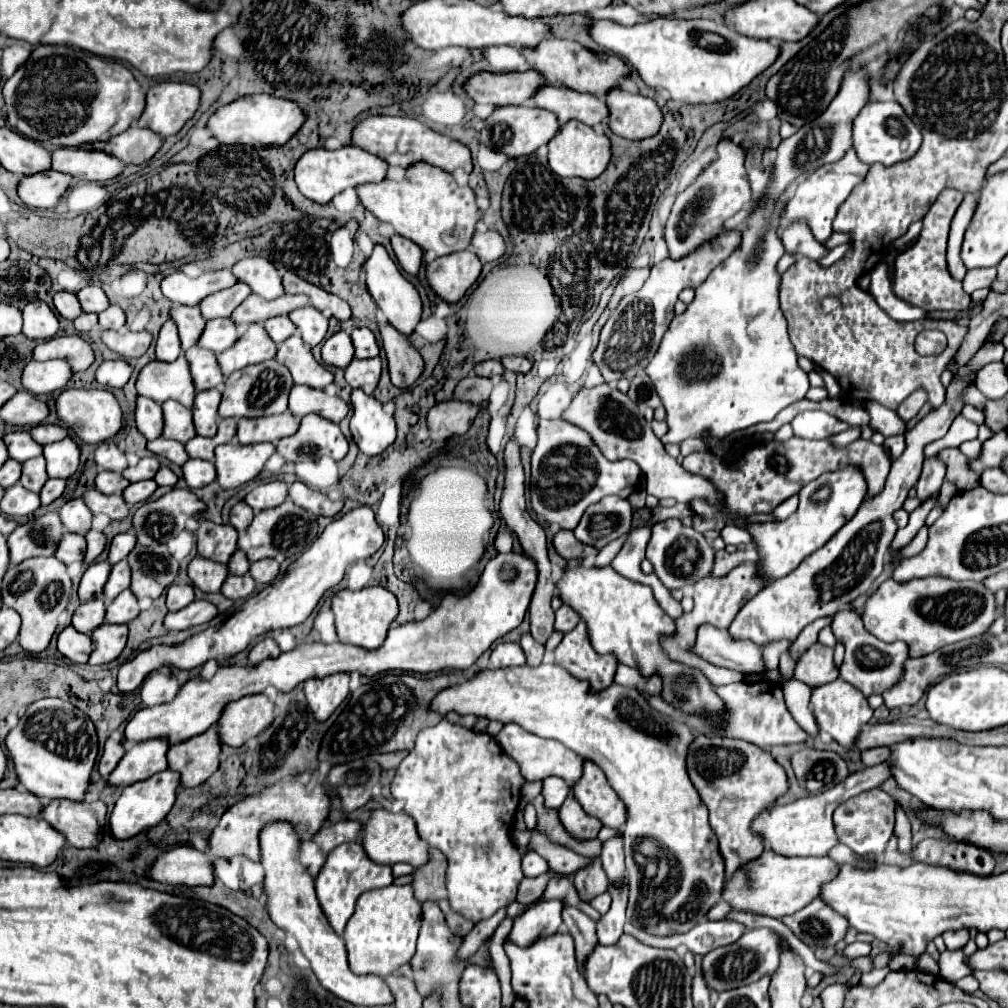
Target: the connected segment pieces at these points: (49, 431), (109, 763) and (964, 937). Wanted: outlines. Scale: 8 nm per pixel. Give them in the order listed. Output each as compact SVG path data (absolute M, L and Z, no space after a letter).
M37 424L37 426L33 426L33 428L29 430L29 434L31 434L31 438L33 438L37 444L45 446L45 444L49 444L49 442L63 440L63 438L67 436L67 430L65 430L63 426L57 426L57 424Z
M107 740L107 742L105 742L103 756L101 756L99 766L97 766L99 774L101 774L103 778L107 778L107 776L111 774L111 770L117 766L117 762L123 758L123 754L125 754L123 744L117 744L117 742L113 742L113 740Z
M961 928L961 930L947 930L943 934L943 940L947 944L949 950L959 950L967 940L969 940L969 930Z

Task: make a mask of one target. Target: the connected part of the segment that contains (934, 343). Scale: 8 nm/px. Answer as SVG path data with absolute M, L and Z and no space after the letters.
M925 330L917 336L915 340L915 348L919 354L923 356L931 356L931 354L941 354L947 346L947 340L941 332L935 332L935 330Z

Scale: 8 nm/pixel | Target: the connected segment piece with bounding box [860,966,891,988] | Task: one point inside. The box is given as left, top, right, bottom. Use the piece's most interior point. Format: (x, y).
(872, 978)

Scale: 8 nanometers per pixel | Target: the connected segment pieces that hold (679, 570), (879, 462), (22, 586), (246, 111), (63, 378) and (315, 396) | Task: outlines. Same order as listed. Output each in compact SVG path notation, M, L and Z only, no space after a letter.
M669 518L665 522L655 522L651 526L651 538L647 544L647 560L653 564L653 570L657 578L667 586L667 588L683 588L691 586L699 578L707 576L713 566L713 548L711 544L703 538L693 528L683 526L681 520Z
M793 436L787 442L773 440L769 444L759 444L747 450L741 458L737 458L737 462L723 462L715 454L699 454L699 452L689 454L683 460L685 470L707 478L719 490L719 494L723 494L723 512L719 512L707 500L691 500L689 506L701 518L723 518L729 514L737 514L737 516L769 514L777 504L797 494L807 482L819 478L825 472L843 470L845 466L855 466L863 472L865 482L867 482L865 498L873 498L881 494L885 486L891 458L883 450L883 446L877 446L871 440L863 440L863 438L855 440L853 444L845 448L833 448L827 440L805 440L805 438Z
M39 556L23 560L17 566L9 566L1 582L3 604L17 610L23 624L19 632L19 644L33 654L43 652L57 628L57 618L65 610L69 594L71 594L71 578L67 576L65 564L59 562L55 556Z
M253 94L233 100L211 114L207 128L219 140L219 144L243 144L243 146L281 146L285 144L303 124L305 116L301 108L285 98L275 98L269 94Z
M31 360L23 370L21 384L27 392L39 396L61 390L71 376L73 372L63 360L47 360L47 362Z
M295 384L289 394L289 412L295 414L295 418L303 418L303 416L315 412L315 414L339 424L345 418L345 414L349 412L349 406L339 396L329 396L323 390Z

